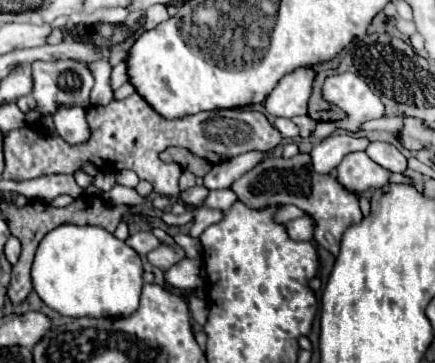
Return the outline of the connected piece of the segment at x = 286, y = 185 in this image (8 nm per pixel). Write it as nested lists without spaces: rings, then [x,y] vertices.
[[[299,153],[293,159],[283,159],[279,155],[265,157],[257,167],[247,171],[241,179],[237,179],[233,185],[233,191],[237,193],[237,199],[243,201],[249,207],[265,207],[271,203],[277,205],[297,205],[307,215],[311,215],[317,221],[315,227],[315,241],[325,247],[329,253],[337,257],[339,243],[349,225],[361,223],[363,213],[359,209],[359,199],[355,193],[343,189],[339,181],[333,175],[319,175],[311,169],[311,157],[307,153]]]

